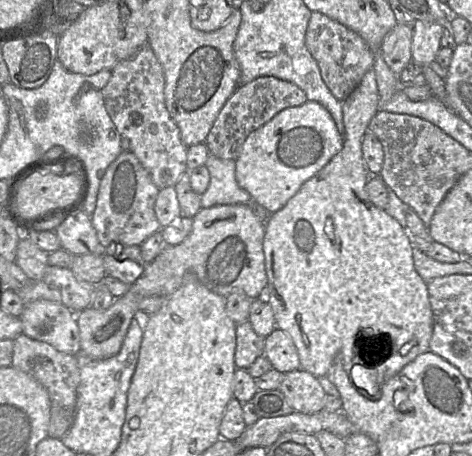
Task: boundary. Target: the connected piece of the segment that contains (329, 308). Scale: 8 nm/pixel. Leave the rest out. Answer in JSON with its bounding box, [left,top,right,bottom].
[263,68,433,400]

